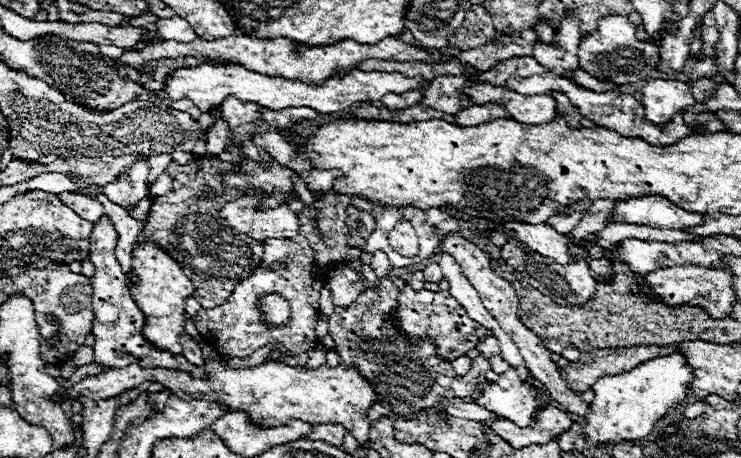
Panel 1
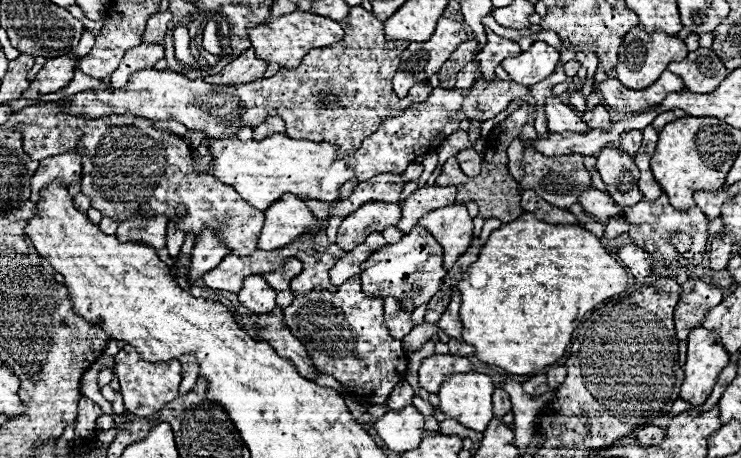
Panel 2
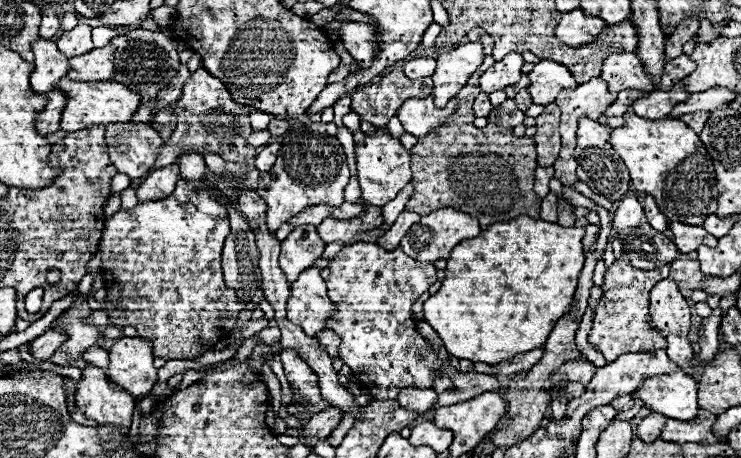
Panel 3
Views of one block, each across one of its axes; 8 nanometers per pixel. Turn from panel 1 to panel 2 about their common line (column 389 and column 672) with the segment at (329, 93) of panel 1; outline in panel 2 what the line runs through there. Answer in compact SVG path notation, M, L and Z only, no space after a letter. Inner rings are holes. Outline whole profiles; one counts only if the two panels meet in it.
M664 70L662 76L644 90L630 90L622 86L616 78L600 83L597 89L602 92L606 104L616 112L638 112L650 106L660 104L670 92L684 90L684 82L680 76L672 74L670 70Z

